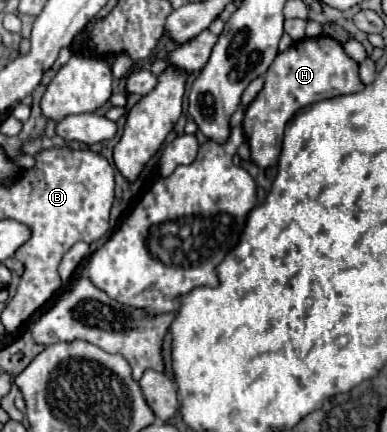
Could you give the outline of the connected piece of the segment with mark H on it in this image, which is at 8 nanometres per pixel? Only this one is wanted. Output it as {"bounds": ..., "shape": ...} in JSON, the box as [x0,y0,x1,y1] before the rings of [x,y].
{"bounds":[244,36,364,168],"shape":[[[328,36],[302,38],[286,52],[280,52],[266,72],[266,84],[254,102],[246,108],[244,134],[250,144],[250,160],[260,168],[274,168],[282,150],[286,122],[304,106],[318,100],[360,92],[364,84],[358,78],[358,64],[346,56],[342,44]]]}

